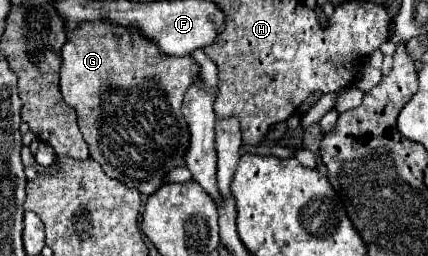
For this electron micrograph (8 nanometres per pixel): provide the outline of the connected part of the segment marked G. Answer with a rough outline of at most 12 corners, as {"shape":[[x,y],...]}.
{"shape":[[65,26],[61,92],[91,158],[145,196],[183,166],[191,54]]}

